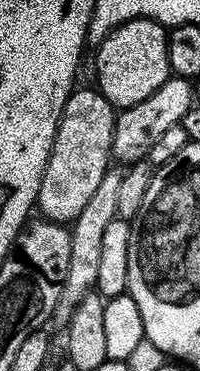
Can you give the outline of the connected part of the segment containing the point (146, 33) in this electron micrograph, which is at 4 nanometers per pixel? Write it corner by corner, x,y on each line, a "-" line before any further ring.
131,19
119,23
107,37
95,48
96,51
96,83
95,86
117,109
133,107
138,101
146,101
158,85
162,85
170,77
168,65
168,31
163,23
155,23
153,19

